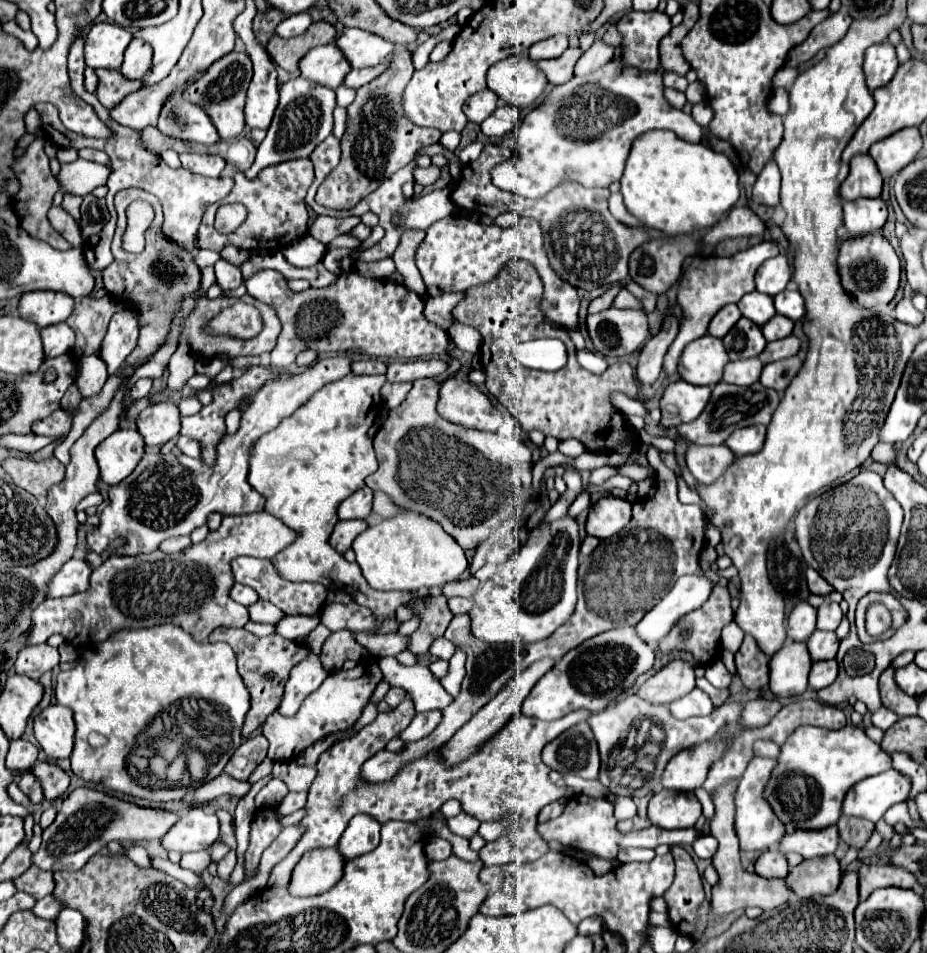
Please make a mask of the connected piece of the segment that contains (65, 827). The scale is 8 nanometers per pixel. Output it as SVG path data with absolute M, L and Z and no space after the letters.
M80 787L64 799L54 823L44 829L42 845L32 857L32 865L42 871L78 871L92 855L100 853L108 841L116 839L120 843L138 843L144 839L162 839L178 817L180 815L174 811L140 809L124 799Z

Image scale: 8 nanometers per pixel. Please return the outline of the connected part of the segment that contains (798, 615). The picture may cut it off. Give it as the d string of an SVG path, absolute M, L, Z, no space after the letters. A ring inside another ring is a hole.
M802 601L800 605L796 605L788 617L788 637L794 641L806 641L816 629L816 609Z

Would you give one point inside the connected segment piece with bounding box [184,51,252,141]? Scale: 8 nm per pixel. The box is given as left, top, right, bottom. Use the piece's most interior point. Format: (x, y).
(221, 90)

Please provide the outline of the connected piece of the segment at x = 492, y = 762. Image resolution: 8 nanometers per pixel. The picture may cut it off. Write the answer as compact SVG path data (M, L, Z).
M406 697L396 709L388 713L378 713L376 719L368 725L364 725L352 739L344 739L334 743L330 749L326 749L318 759L318 775L308 791L308 803L306 803L306 815L298 823L304 833L296 847L278 863L274 865L268 885L278 887L286 885L292 877L294 865L300 861L300 857L316 847L334 847L338 845L340 835L348 827L348 821L358 815L366 813L378 819L380 823L388 821L418 821L424 817L434 815L448 799L456 799L462 805L462 811L476 817L478 821L498 821L506 815L518 815L518 827L512 829L504 839L498 839L494 843L488 843L480 849L480 859L484 865L504 865L504 863L526 863L540 859L548 845L536 831L538 825L538 813L544 805L558 801L562 798L574 795L573 789L558 789L550 779L550 767L542 763L542 749L546 743L556 739L556 735L564 733L568 727L574 727L580 721L586 721L590 711L572 711L556 721L540 721L532 719L524 713L516 713L488 743L480 745L480 751L476 755L464 759L464 763L458 763L456 767L448 767L444 763L442 747L436 751L430 751L428 757L422 757L412 763L406 763L400 773L396 773L390 781L384 783L368 783L360 777L362 765L376 755L378 751L386 749L386 743L400 735L402 729L408 727L408 723L414 717L414 705L412 699Z

